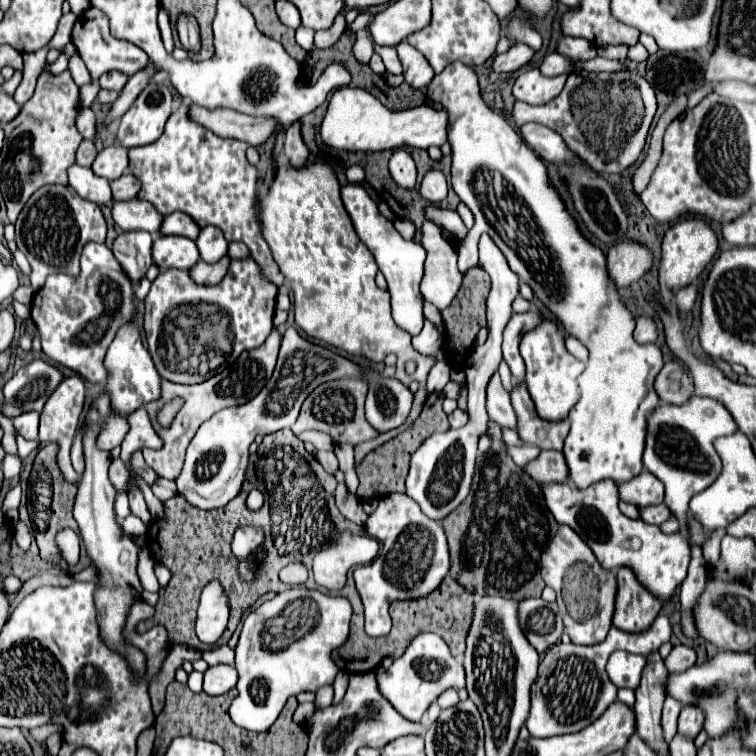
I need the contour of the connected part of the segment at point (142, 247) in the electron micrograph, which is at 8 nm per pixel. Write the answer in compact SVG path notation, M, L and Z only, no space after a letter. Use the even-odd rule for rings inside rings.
M124 232L114 240L112 250L132 282L138 282L152 264L152 234Z

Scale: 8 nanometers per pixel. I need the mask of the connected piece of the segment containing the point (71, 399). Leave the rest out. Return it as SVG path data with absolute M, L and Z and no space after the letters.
M70 376L70 378L62 380L62 384L48 398L48 402L40 414L40 442L56 442L58 444L58 468L60 468L62 476L72 484L80 482L80 476L72 468L70 450L74 434L78 430L82 410L84 410L84 382L80 376Z

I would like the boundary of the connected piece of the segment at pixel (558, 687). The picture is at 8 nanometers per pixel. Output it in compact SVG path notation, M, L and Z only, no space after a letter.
M658 616L644 634L628 634L618 628L610 628L604 642L594 646L576 646L576 644L554 644L546 656L540 660L540 672L536 684L532 684L532 706L530 716L526 720L526 728L534 738L550 738L558 734L580 732L588 724L592 724L600 714L616 700L616 686L610 684L606 676L606 662L614 650L626 650L634 654L648 656L658 650L660 644L668 642L672 634L668 616Z

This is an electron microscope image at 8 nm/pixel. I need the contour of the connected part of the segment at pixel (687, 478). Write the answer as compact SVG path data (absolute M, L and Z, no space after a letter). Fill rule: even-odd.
M694 396L684 406L668 406L656 408L648 418L648 436L644 450L644 468L652 472L666 488L668 508L680 522L680 534L690 542L690 532L686 526L688 502L694 494L706 490L716 482L722 472L722 460L714 448L714 440L722 436L732 436L738 432L738 426L728 414L728 408L718 400L708 400Z

